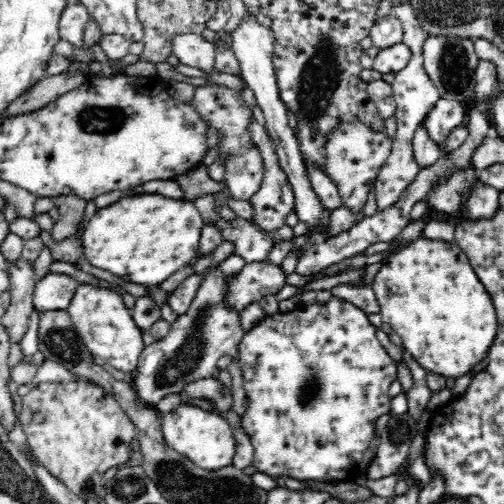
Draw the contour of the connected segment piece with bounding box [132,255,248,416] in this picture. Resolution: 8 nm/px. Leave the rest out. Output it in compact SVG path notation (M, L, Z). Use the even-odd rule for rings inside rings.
M231 255L220 262L216 268L210 270L204 276L188 310L171 324L170 332L165 338L145 346L132 376L132 385L136 391L138 403L153 407L164 396L180 392L190 382L216 375L214 368L218 360L227 355L232 357L232 362L227 368L232 379L232 409L240 416L245 413L248 400L238 362L238 348L245 331L240 323L240 313L224 301L224 294L226 294L227 279L238 275L246 263L242 257Z

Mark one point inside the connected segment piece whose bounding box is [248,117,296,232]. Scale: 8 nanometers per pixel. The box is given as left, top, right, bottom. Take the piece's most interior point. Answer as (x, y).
(274, 201)

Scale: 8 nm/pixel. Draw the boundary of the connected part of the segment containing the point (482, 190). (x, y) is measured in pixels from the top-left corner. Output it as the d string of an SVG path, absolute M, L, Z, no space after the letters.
M478 181L465 198L466 220L482 220L482 218L492 218L500 209L498 199L500 191L494 187L489 187L482 181Z

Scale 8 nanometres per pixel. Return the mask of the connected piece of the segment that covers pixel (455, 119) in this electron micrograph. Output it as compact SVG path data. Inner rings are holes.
M438 99L423 118L432 140L443 143L452 130L466 124L468 109L456 100Z

